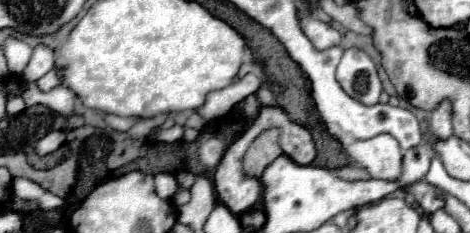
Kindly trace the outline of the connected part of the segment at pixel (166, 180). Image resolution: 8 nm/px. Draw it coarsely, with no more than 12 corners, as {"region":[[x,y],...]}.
{"region":[[157,174],[155,188],[163,200],[177,192],[173,174]]}

